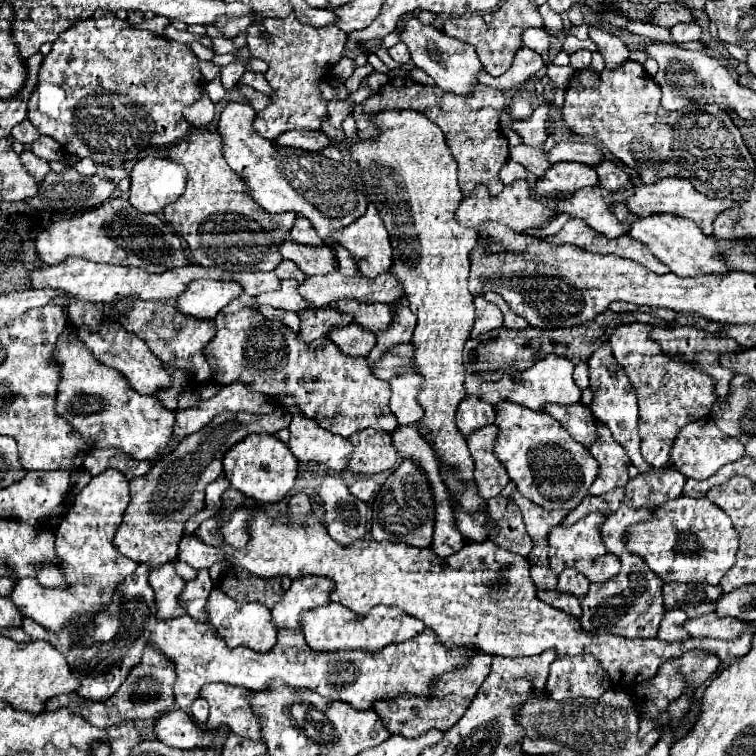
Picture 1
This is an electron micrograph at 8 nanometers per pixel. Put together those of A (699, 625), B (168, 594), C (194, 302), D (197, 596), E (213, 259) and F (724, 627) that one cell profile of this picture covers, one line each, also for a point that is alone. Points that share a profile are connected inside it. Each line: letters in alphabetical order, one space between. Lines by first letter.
A F
B
C
D
E

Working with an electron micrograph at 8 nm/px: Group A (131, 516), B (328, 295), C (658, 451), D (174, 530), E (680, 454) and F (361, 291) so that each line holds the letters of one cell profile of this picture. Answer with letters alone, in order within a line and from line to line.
A D
B F
C
E

